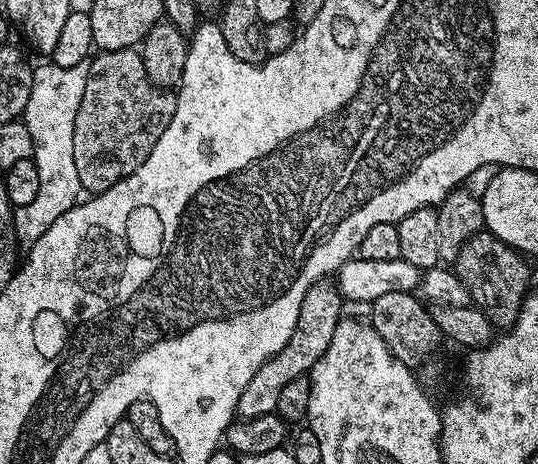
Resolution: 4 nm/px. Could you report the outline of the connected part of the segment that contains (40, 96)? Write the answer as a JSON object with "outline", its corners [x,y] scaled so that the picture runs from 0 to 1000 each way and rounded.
{"outline":[[[102,138],[67,142],[59,153],[59,196],[48,220],[41,261],[59,295],[63,347],[71,362],[71,422],[58,440],[41,446],[45,472],[32,476],[35,519],[58,526],[80,513],[87,496],[112,474],[121,457],[143,442],[152,418],[145,388],[145,360],[138,353],[138,272],[152,224],[152,198],[160,198],[164,142],[151,138],[115,147]]]}

